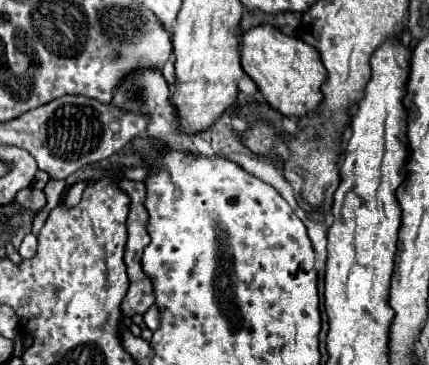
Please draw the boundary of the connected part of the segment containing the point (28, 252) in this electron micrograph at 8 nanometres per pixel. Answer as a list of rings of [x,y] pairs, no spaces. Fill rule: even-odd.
[[[27,234],[21,248],[19,248],[19,254],[23,260],[29,260],[29,258],[33,258],[35,252],[37,252],[37,238],[33,234]]]

